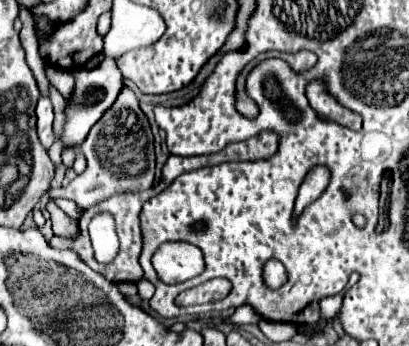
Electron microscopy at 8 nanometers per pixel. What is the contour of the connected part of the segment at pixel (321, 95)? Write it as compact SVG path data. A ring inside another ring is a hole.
M314 80L306 88L306 96L310 100L310 106L316 110L316 114L322 120L332 120L340 126L346 126L350 130L360 130L362 128L362 118L346 108L342 108L324 88L320 80Z

